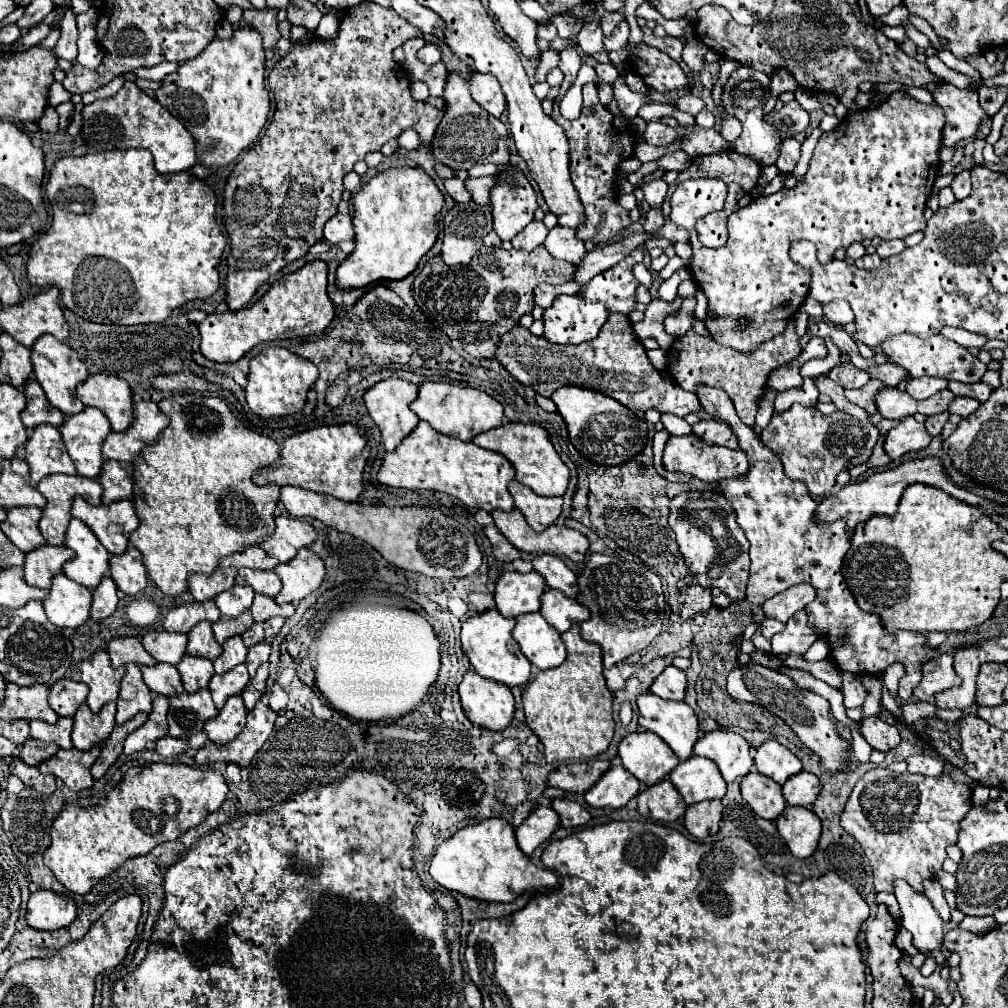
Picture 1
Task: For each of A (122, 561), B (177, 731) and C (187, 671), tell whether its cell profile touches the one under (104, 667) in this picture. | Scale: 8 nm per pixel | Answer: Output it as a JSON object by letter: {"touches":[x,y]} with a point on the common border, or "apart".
{"A":"apart","B":"apart","C":"apart"}

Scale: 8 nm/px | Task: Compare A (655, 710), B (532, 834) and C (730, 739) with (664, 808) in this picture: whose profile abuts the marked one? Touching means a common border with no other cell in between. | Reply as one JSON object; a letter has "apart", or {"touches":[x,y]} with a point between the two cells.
{"A":"apart","B":"apart","C":"apart"}

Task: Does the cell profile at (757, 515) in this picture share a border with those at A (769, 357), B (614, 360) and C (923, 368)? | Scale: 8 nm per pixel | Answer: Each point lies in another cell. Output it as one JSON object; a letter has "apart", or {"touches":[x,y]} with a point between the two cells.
{"A":{"touches":[729,397]},"B":{"touches":[699,400]},"C":"apart"}

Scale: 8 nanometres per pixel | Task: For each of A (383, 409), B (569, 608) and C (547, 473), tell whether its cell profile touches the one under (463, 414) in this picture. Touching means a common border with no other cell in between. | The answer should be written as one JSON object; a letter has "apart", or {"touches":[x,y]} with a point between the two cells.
{"A":{"touches":[412,403]},"B":"apart","C":{"touches":[487,430]}}

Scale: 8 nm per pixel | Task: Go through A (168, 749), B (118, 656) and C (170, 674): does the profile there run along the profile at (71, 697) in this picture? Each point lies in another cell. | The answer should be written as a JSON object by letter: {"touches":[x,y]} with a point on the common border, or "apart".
{"A":"apart","B":"apart","C":"apart"}

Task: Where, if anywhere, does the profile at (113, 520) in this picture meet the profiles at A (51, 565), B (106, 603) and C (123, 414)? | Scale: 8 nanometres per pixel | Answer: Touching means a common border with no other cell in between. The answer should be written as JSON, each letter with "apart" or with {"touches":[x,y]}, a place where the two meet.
{"A":"apart","B":"apart","C":"apart"}

